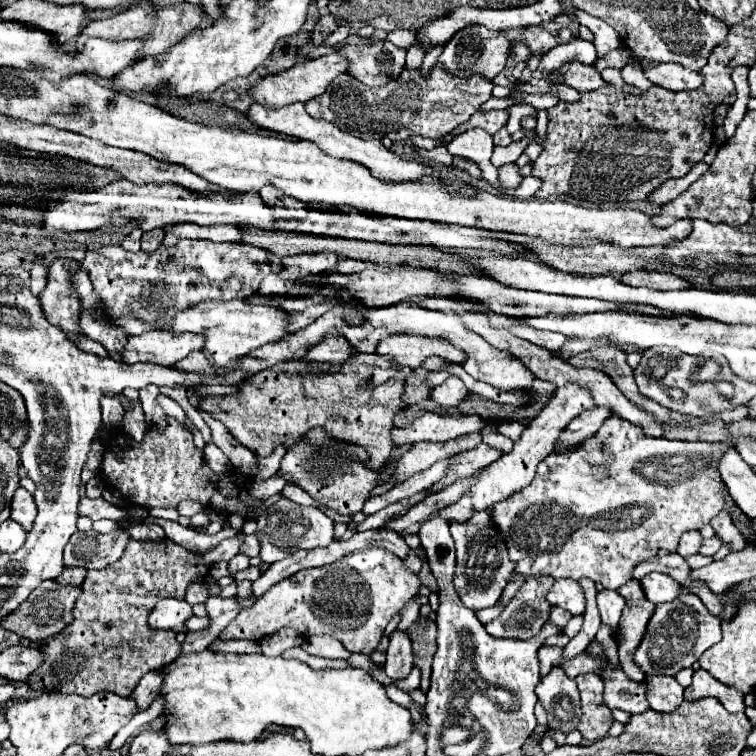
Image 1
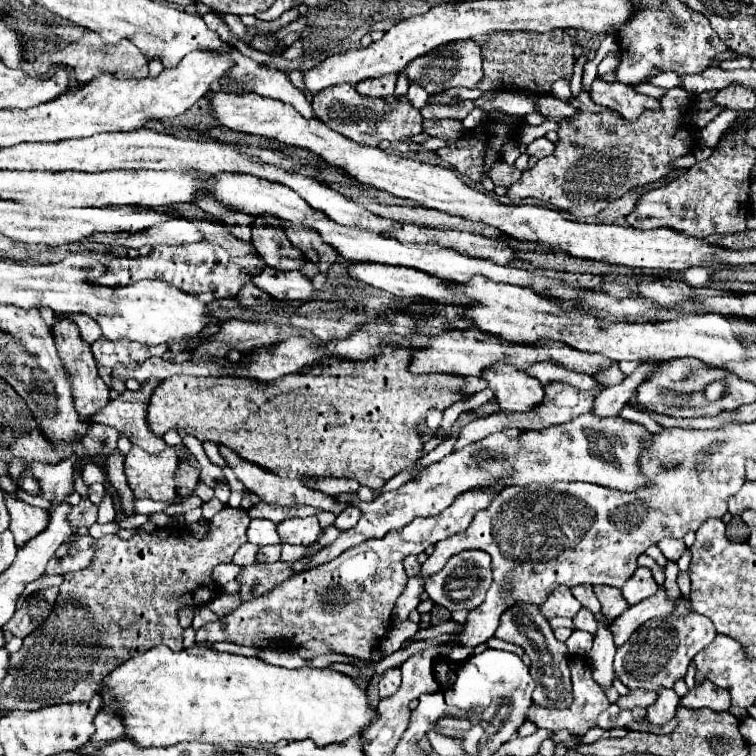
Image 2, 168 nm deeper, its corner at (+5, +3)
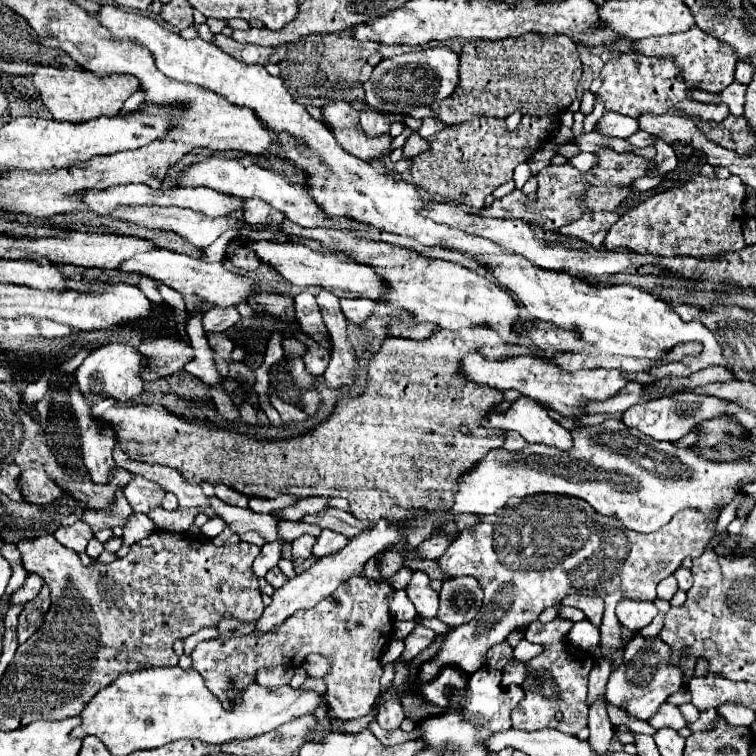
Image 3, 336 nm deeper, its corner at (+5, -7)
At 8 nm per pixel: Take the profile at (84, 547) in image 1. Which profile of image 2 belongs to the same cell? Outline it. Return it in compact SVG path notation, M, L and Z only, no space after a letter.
M75 535L73 541L63 543L47 565L47 575L65 575L91 565L97 539L91 535Z

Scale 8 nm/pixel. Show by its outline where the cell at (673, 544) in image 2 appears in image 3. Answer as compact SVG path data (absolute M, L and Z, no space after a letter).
M677 569L675 573L673 573L675 577L677 577L678 588L683 591L689 591L689 587L693 585L693 579L691 579L691 571L689 569Z

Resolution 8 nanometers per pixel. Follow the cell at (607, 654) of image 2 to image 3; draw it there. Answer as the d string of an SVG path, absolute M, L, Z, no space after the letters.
M601 699L601 701L597 701L597 703L589 709L589 731L591 731L591 735L589 735L589 745L593 747L593 751L595 751L597 755L609 753L609 743L611 743L611 739L613 739L613 735L615 735L613 725L611 725L611 721L609 721L609 717L607 717L605 705L607 705L607 701Z

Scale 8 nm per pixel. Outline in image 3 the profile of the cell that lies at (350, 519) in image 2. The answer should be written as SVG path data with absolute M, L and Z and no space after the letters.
M323 529L321 535L317 537L315 545L313 545L313 555L315 555L317 559L321 559L321 557L325 557L325 555L335 555L335 553L341 551L345 545L347 545L347 539L345 539L341 533Z

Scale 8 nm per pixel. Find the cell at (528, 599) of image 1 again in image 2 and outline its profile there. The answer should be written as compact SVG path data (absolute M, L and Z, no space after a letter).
M513 605L513 609L507 609L501 615L501 623L495 635L507 643L521 645L525 653L531 657L529 669L537 685L533 691L535 705L541 705L545 709L567 709L573 703L573 689L569 677L569 651L565 643L555 639L553 629L549 627L547 619L541 615L541 609L537 605Z

